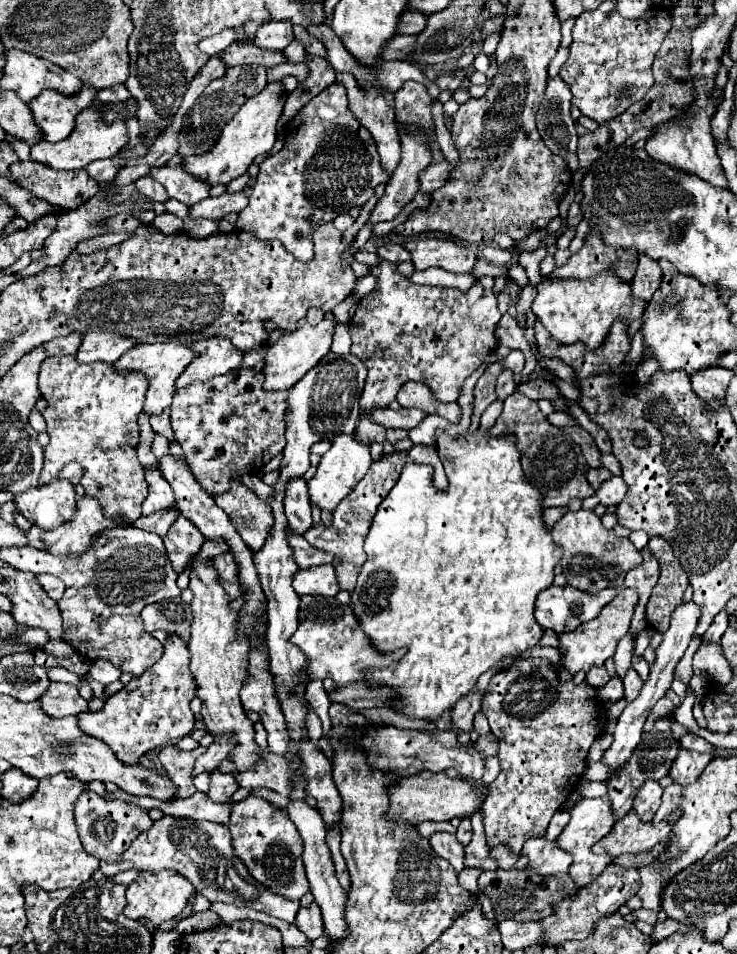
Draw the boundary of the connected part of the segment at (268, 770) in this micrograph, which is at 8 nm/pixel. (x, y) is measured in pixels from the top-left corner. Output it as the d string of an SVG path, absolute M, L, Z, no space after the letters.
M267 752L253 770L237 774L235 778L243 788L269 788L281 796L289 796L289 792L293 792L291 772L293 770L284 757Z

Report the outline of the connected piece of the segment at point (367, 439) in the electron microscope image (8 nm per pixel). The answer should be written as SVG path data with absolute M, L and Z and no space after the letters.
M361 414L353 434L355 434L357 442L369 446L375 442L377 444L395 444L397 440L407 436L407 430L391 430L391 428L381 426L381 424L375 424L373 418L369 418L367 414Z

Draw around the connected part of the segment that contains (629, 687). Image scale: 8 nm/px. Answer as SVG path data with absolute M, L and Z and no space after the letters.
M633 668L627 670L627 674L623 678L623 686L625 686L625 700L635 700L639 690L641 690L641 686L643 686L643 682L641 682L639 674Z

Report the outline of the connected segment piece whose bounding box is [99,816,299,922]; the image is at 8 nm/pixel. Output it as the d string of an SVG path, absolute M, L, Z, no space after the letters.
M163 816L161 820L153 822L153 826L141 834L141 838L135 838L129 850L121 856L121 862L109 864L100 861L100 871L107 877L113 877L121 870L173 870L181 876L185 876L195 890L205 896L209 902L225 902L233 906L245 906L253 910L261 910L265 914L271 914L275 918L295 922L295 914L299 910L299 902L285 900L261 886L257 880L251 878L251 874L245 870L239 858L233 854L231 846L231 834L227 826L207 822L207 820L193 820L193 818L175 818L175 816Z

